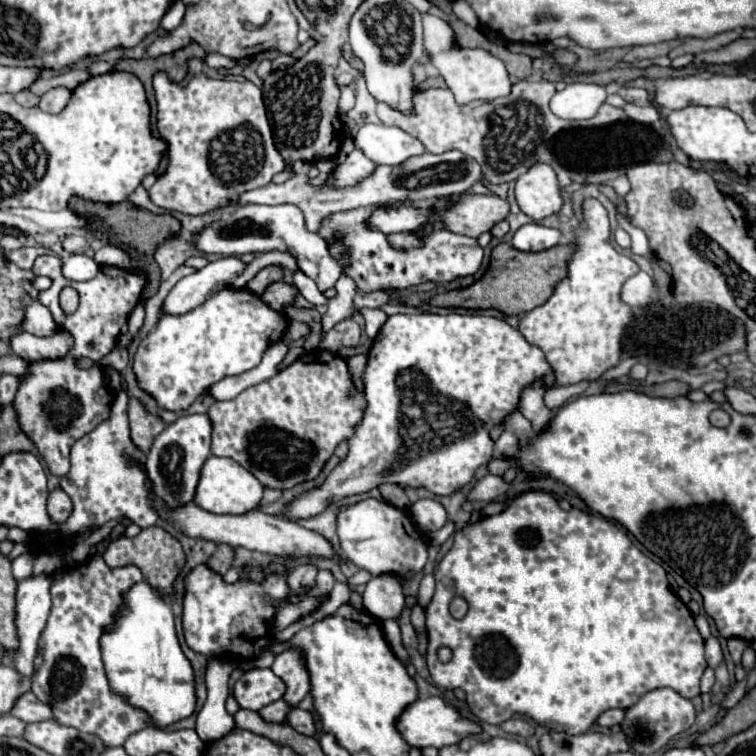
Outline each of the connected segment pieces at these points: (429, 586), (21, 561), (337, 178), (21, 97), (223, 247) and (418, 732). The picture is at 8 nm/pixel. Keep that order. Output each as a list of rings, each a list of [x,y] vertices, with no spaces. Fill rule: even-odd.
[[[423,575],[421,585],[419,585],[419,593],[417,593],[417,603],[421,607],[425,607],[431,601],[433,591],[435,591],[435,579],[433,579],[433,575]]]
[[[19,555],[15,561],[13,561],[13,577],[15,579],[27,579],[31,575],[31,569],[33,569],[33,557],[31,555]]]
[[[353,149],[345,163],[337,165],[335,171],[329,175],[329,181],[335,183],[337,187],[345,187],[345,185],[355,185],[361,179],[365,179],[367,175],[371,175],[375,169],[375,163],[371,159],[367,159],[359,149]]]
[[[25,89],[25,91],[19,91],[19,93],[15,95],[15,101],[17,101],[19,105],[23,105],[23,107],[35,107],[35,105],[39,103],[39,97]]]
[[[245,205],[239,207],[225,219],[213,221],[203,231],[199,231],[193,239],[193,245],[203,253],[213,255],[245,255],[245,253],[267,253],[267,251],[285,251],[291,253],[299,269],[311,277],[321,291],[335,285],[335,281],[343,275],[343,267],[331,257],[327,243],[317,235],[307,231],[303,213],[297,205]]]
[[[425,697],[425,699],[417,699],[411,705],[407,705],[407,709],[403,709],[403,713],[397,717],[395,721],[395,729],[397,733],[411,745],[411,747],[447,747],[447,745],[455,745],[459,743],[463,737],[471,735],[471,733],[479,733],[479,725],[475,725],[473,721],[463,719],[451,705],[447,705],[441,697]]]

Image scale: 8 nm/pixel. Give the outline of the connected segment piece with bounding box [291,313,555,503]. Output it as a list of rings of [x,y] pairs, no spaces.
[[[459,313],[387,317],[375,337],[363,373],[367,411],[355,437],[349,441],[347,459],[333,469],[323,487],[309,491],[291,503],[331,503],[333,499],[349,497],[353,493],[365,493],[381,483],[425,487],[435,495],[451,495],[457,487],[467,485],[481,465],[489,463],[493,457],[493,441],[489,437],[491,425],[501,423],[505,415],[515,411],[521,389],[539,377],[545,381],[545,387],[555,385],[553,371],[547,365],[543,351],[527,343],[515,327],[501,319]]]

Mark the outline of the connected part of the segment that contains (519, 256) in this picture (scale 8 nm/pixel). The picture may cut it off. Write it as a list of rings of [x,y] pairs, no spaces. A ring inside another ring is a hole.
[[[501,241],[491,249],[491,261],[485,275],[465,289],[455,289],[447,293],[439,293],[429,299],[433,307],[467,307],[467,309],[497,309],[505,315],[525,315],[531,309],[543,305],[553,287],[565,277],[567,261],[575,251],[573,245],[555,245],[551,249],[539,253],[523,253],[513,249],[509,243]]]

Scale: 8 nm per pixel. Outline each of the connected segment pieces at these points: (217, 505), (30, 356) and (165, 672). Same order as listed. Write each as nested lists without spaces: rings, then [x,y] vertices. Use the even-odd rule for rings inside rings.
[[[211,455],[201,469],[193,501],[195,505],[199,505],[209,513],[239,515],[239,513],[247,513],[247,509],[255,509],[261,497],[263,497],[263,485],[251,473],[247,473],[247,469],[243,469],[237,461],[231,461],[227,457]]]
[[[27,331],[15,333],[9,341],[9,347],[15,355],[23,357],[25,361],[39,361],[39,359],[57,359],[63,357],[73,345],[69,333],[59,331],[51,337],[35,337]]]
[[[147,581],[135,583],[123,593],[123,605],[115,613],[115,623],[111,625],[111,629],[103,631],[103,635],[101,635],[101,655],[103,655],[103,665],[105,665],[105,673],[107,673],[111,691],[115,695],[123,697],[135,709],[145,711],[151,717],[153,727],[165,729],[171,723],[177,723],[177,721],[193,715],[195,703],[197,703],[193,667],[179,647],[173,611],[169,607],[169,603]]]

